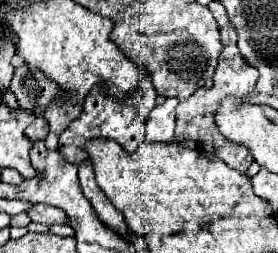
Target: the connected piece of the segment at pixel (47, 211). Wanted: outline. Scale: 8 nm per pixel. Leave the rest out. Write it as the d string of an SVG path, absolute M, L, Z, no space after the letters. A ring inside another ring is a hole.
M33 204L29 210L27 210L27 214L29 214L29 218L33 220L33 222L41 222L41 224L47 224L47 226L51 226L51 224L67 224L69 220L67 220L67 216L61 212L61 210L57 210L57 208L53 208L53 206L47 206L47 204Z

